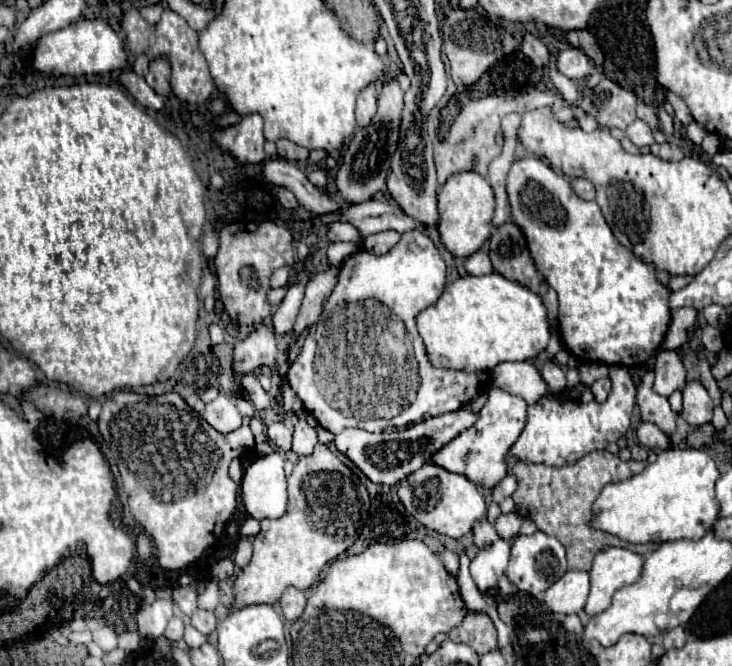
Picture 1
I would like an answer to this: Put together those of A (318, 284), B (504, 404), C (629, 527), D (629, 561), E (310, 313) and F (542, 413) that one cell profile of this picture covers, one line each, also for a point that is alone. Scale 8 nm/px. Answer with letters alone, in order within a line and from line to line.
A E
B
C
D
F

